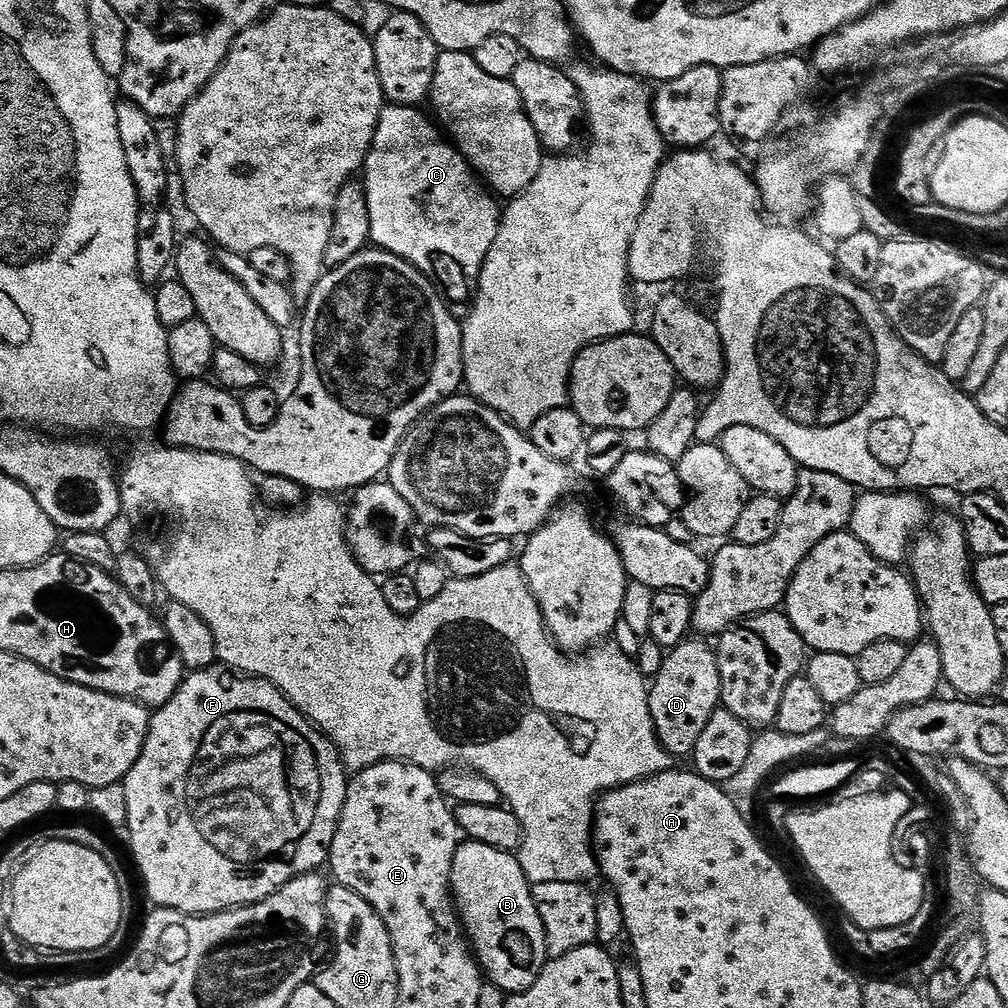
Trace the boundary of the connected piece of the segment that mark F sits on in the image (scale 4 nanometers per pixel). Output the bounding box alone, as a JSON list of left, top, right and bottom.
[122,666,349,916]

